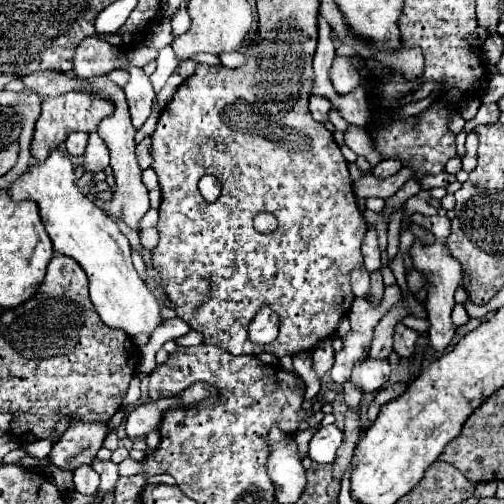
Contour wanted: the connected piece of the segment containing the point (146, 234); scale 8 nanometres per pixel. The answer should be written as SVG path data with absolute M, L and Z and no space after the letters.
M143 229L143 231L141 231L141 247L153 249L153 247L157 245L157 241L159 241L157 229Z

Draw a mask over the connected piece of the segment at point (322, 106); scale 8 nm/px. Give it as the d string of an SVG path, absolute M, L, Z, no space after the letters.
M311 95L309 109L311 109L311 115L313 115L315 121L327 123L327 119L329 119L329 111L331 111L331 103L329 103L329 99L325 99L325 97L321 97L321 95Z

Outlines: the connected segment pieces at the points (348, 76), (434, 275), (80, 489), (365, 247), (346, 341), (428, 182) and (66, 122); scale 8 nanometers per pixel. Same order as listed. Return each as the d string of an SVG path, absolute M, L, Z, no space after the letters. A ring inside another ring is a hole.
M343 55L335 57L335 63L331 65L331 83L335 91L341 95L359 87L361 77L359 77L359 71L353 67L351 57L343 57Z
M415 213L411 217L411 221L427 231L433 233L435 241L431 245L423 245L421 239L415 239L413 247L411 247L411 257L413 257L413 265L419 273L423 273L427 277L427 301L425 301L425 309L427 309L427 315L429 315L429 321L431 321L431 329L429 329L429 343L433 349L437 351L443 351L449 347L453 335L455 335L455 325L451 321L451 311L455 307L455 301L453 301L453 295L457 291L457 287L461 285L461 263L451 257L451 253L447 251L445 247L445 241L447 241L447 235L449 235L449 219L445 215L433 215L433 217L427 217L427 215L421 215L421 213Z
M83 465L75 471L73 477L75 483L75 491L81 495L95 495L95 491L99 489L99 475L93 471L93 467Z
M369 225L367 233L365 233L365 239L363 239L363 245L361 245L361 251L363 251L363 257L365 257L365 269L369 273L377 271L381 267L381 251L377 247L377 229L375 229L375 225Z
M395 284L385 289L383 301L379 305L371 305L363 297L353 301L349 311L351 331L343 337L343 349L335 355L335 365L331 369L331 379L335 383L339 385L345 383L351 377L351 369L355 361L361 361L367 357L375 325L389 311L389 307L396 304L400 298L401 290Z
M443 171L439 175L431 175L427 179L421 179L419 185L421 185L421 189L433 189L433 187L447 187L453 181L455 181L455 175L449 175L447 171Z
M73 91L73 93L61 95L61 97L47 97L41 107L43 107L41 117L35 125L35 135L33 135L33 143L31 143L31 155L37 161L43 161L49 155L51 147L61 147L71 133L75 133L75 131L95 133L101 119L113 115L113 103L109 103L105 99L97 99L83 91Z

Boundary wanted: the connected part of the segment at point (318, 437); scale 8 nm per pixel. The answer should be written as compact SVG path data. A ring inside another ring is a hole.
M327 425L327 427L319 427L313 435L313 439L309 441L309 457L315 463L333 463L335 461L335 453L339 449L343 441L343 431L337 425Z

